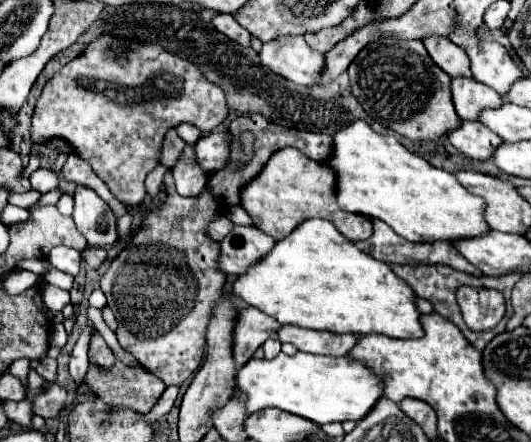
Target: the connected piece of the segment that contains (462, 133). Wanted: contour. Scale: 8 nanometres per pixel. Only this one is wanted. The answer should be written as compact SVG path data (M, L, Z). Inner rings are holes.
M463 122L461 128L447 134L447 140L473 160L491 160L503 140L481 122Z

